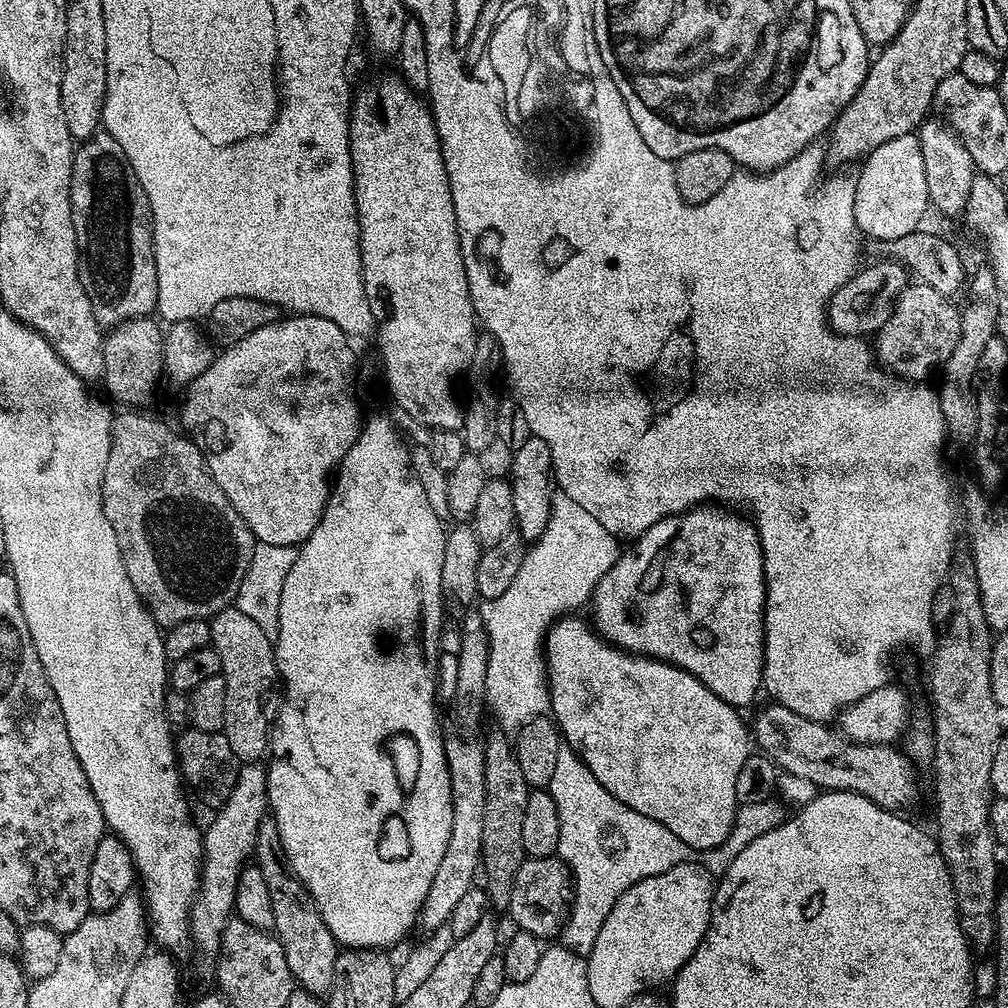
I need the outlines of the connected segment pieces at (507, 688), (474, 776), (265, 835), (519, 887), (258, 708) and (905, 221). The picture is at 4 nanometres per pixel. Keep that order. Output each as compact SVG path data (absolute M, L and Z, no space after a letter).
M558 492L551 502L546 528L525 551L522 566L518 568L517 577L505 593L498 598L483 599L478 615L487 631L490 642L490 655L486 668L485 703L489 713L493 712L532 712L536 708L540 716L540 708L544 708L544 696L549 694L547 661L544 659L543 645L549 628L567 612L576 610L591 599L592 592L601 578L614 566L614 562L622 554L618 549L619 539L610 534L606 526L587 513L574 498Z
M456 740L445 743L444 757L448 763L450 784L452 786L452 805L454 806L454 826L450 828L450 842L446 846L446 854L443 855L441 865L434 874L434 882L431 883L430 891L423 904L420 915L421 925L428 927L428 930L435 930L443 927L452 917L455 906L458 906L459 899L466 894L466 890L473 887L475 876L477 879L478 869L481 865L481 844L483 821L486 815L486 766L484 765L484 745L476 742L471 744L468 740Z
M265 819L260 827L260 837L256 839L255 855L266 878L266 887L270 889L270 906L274 906L274 932L286 954L286 966L290 966L293 981L305 988L310 994L324 998L329 995L332 983L335 982L335 960L338 945L334 934L322 922L322 914L304 883L296 877L284 858L282 838L278 834L275 820Z
M533 856L526 858L518 870L518 878L514 878L514 890L510 894L507 915L512 915L512 920L516 923L515 927L522 932L529 932L541 938L547 936L561 935L565 920L570 915L569 904L573 899L574 889L570 879L570 873L567 864L556 856Z
M235 606L224 608L216 616L211 617L212 642L220 659L220 670L226 682L226 722L224 723L224 737L230 742L230 750L234 750L237 761L256 762L260 755L267 753L270 748L270 712L268 716L268 695L272 692L272 683L277 683L276 649L274 641L266 638L262 626L258 622L246 618L242 610Z
M915 133L892 138L876 147L861 163L860 174L856 176L854 218L861 233L869 239L896 239L917 230L918 221L930 208L926 172L920 142Z

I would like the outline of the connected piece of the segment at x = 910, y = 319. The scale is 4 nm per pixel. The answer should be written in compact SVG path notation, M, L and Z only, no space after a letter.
M921 282L909 283L908 287L895 302L890 318L874 336L874 355L881 368L887 368L893 376L917 382L927 381L927 376L937 371L950 358L950 350L958 342L960 333L961 309L952 305L953 301L937 290Z

